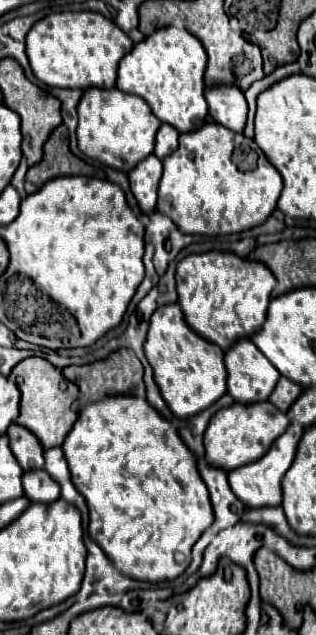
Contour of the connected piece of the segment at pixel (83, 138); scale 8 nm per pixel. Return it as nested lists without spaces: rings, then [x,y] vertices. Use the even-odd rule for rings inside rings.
[[[87,89],[79,101],[77,113],[77,143],[87,157],[97,159],[117,171],[129,173],[137,163],[153,153],[155,135],[161,121],[151,113],[149,105],[141,97],[123,93],[119,89]]]

